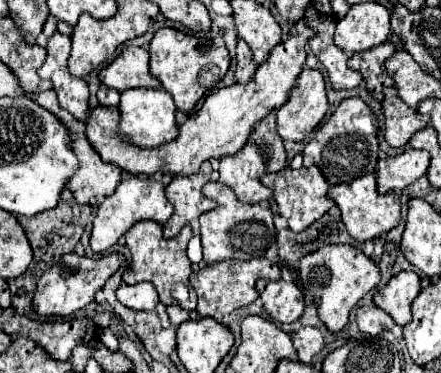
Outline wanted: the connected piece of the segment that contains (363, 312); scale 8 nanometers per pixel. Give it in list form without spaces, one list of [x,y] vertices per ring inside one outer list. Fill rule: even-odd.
[[[368,305],[368,307],[360,307],[356,311],[356,325],[366,335],[380,335],[384,331],[390,331],[396,323],[380,307]]]

